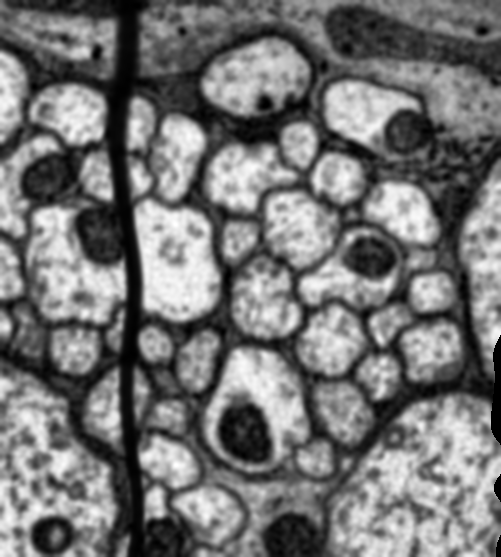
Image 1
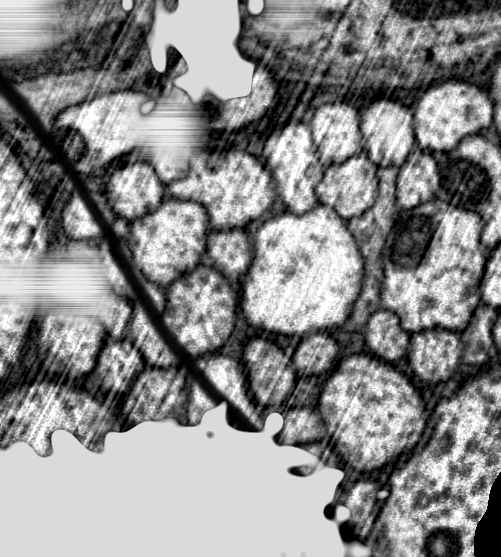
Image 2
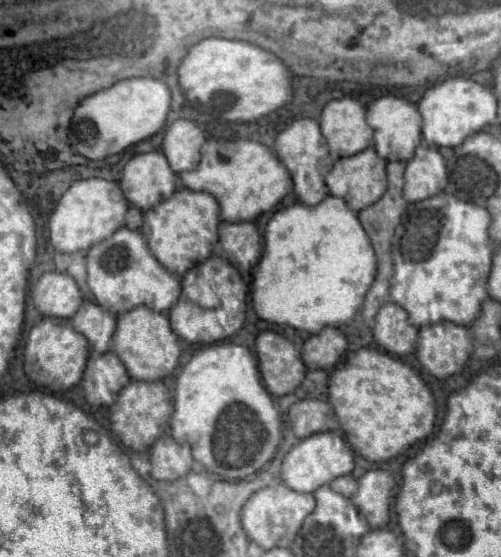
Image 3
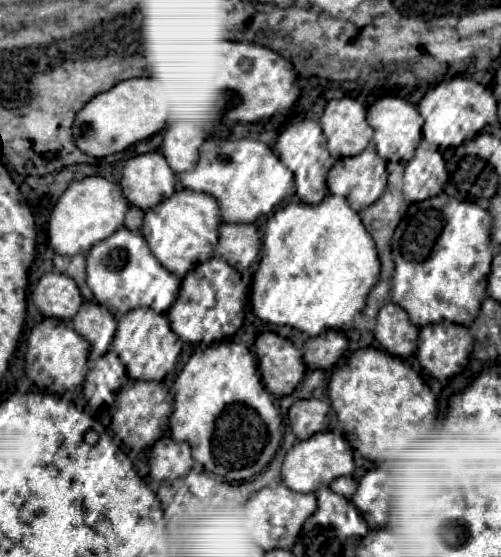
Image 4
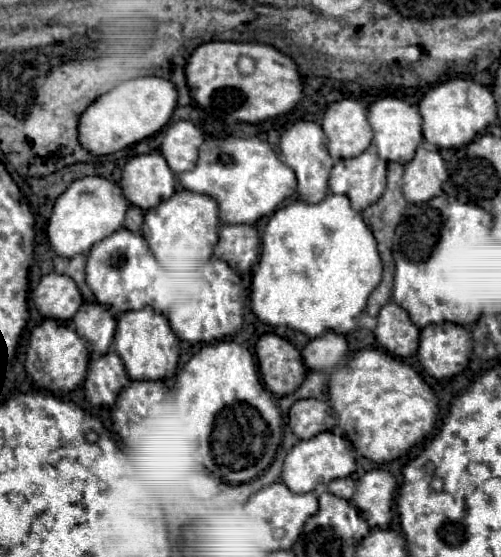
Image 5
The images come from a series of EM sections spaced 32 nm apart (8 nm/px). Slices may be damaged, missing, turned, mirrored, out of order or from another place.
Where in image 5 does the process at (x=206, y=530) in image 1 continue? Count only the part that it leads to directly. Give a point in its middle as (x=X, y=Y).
(x=274, y=517)

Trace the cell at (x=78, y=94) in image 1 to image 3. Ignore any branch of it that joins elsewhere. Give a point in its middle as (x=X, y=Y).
(x=460, y=107)

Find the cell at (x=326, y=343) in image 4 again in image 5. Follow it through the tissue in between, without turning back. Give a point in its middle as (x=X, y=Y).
(x=324, y=353)

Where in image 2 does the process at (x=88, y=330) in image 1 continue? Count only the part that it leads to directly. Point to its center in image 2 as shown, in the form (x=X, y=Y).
(x=435, y=354)

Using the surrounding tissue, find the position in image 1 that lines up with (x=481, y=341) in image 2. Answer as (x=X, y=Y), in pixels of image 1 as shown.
(x=25, y=336)

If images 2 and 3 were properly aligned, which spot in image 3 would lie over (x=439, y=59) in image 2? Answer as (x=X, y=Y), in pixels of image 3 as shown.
(x=442, y=56)

